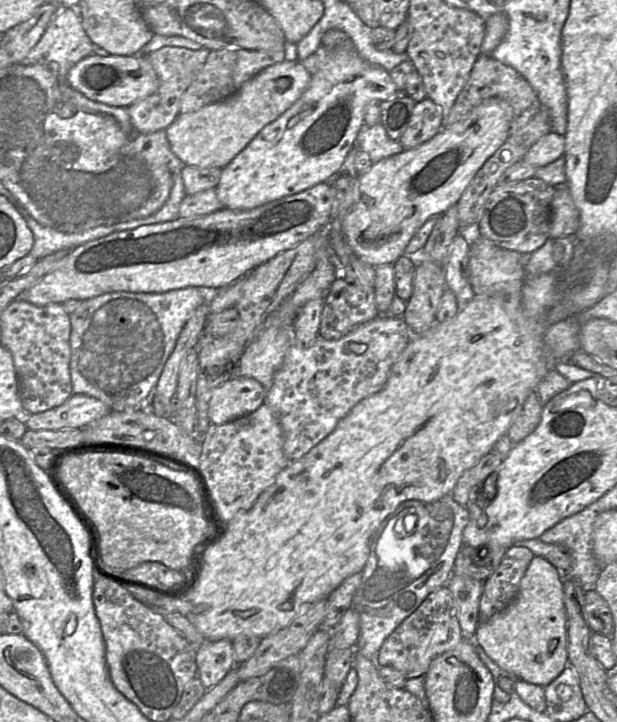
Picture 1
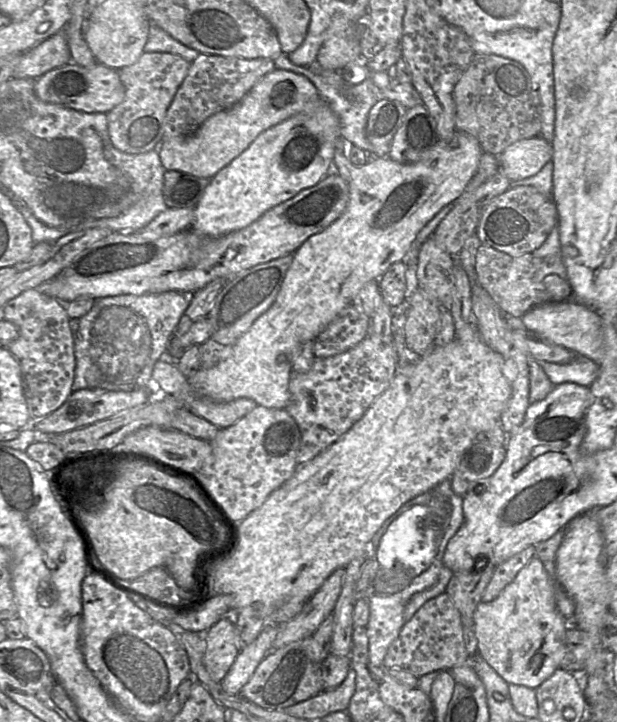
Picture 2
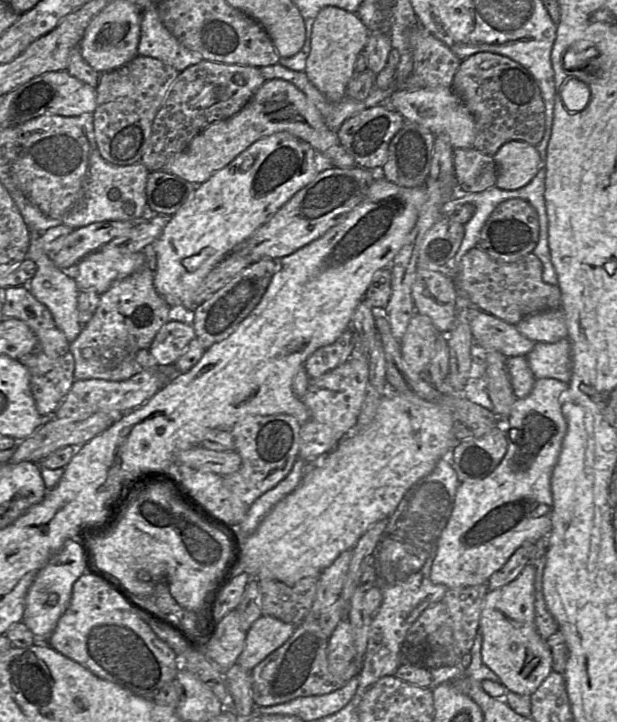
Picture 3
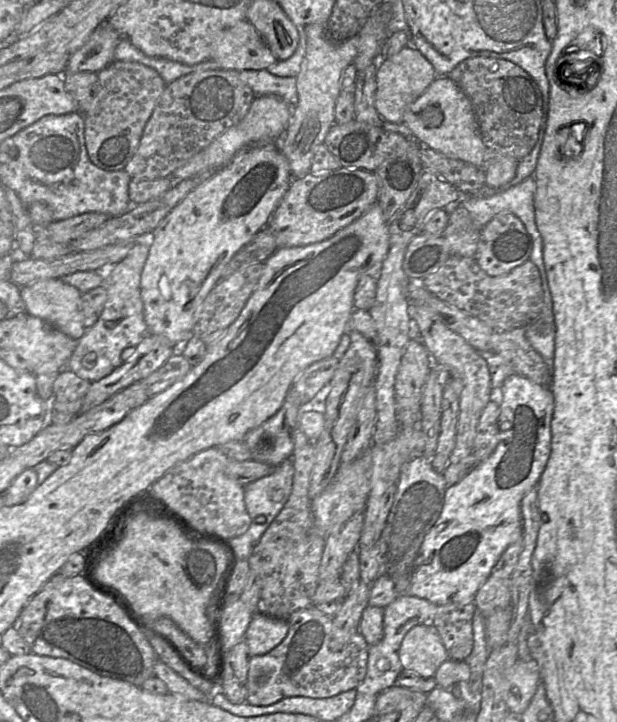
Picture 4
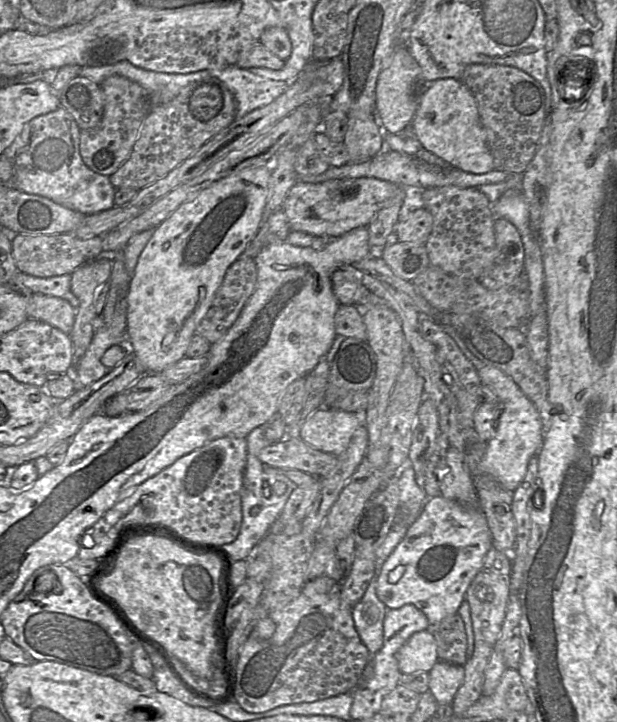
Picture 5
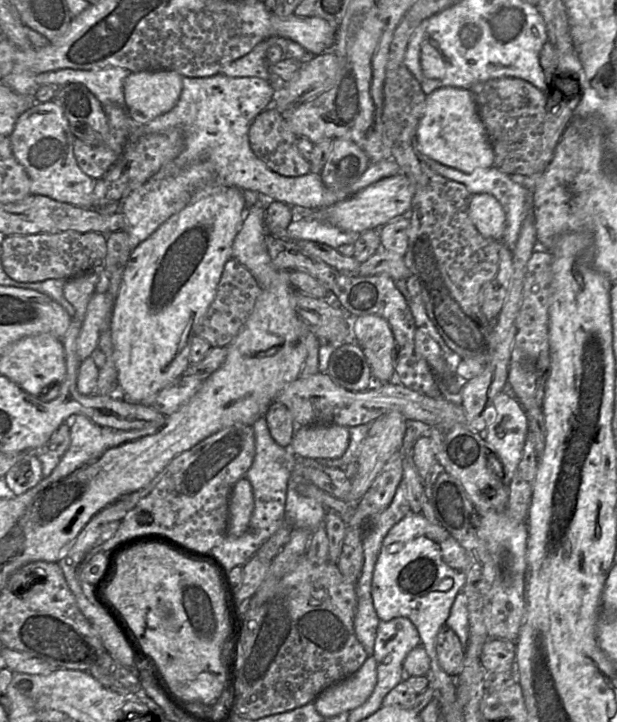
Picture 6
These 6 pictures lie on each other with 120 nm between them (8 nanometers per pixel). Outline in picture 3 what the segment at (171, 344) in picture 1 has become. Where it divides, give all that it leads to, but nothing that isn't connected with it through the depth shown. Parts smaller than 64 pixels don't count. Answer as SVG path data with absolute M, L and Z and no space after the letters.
M147 245L142 252L146 264L135 273L114 282L107 291L100 294L93 317L70 343L75 361L75 380L123 381L131 378L143 370L135 361L137 352L149 349L158 331L170 321L171 307L158 294L153 283L156 265L154 245Z

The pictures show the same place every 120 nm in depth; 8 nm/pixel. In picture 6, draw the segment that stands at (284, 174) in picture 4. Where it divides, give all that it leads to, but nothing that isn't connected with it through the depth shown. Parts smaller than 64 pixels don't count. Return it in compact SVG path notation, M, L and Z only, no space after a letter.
M240 188L219 189L187 205L167 219L130 253L110 321L120 397L131 403L144 403L185 374L196 328L213 302L225 263L232 257L233 241L247 212Z

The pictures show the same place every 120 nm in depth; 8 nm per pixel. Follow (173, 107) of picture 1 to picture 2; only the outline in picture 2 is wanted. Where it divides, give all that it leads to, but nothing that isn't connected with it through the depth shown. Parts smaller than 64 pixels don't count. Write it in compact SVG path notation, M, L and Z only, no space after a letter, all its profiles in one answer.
M143 52L134 64L118 70L125 97L107 113L109 137L116 149L128 154L142 154L158 149L167 110L189 67L190 62L175 54Z

